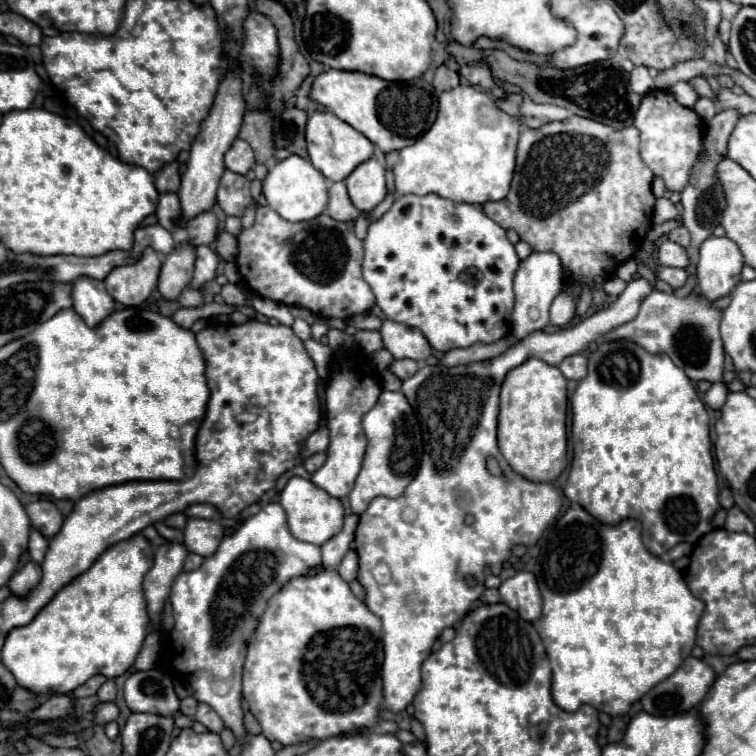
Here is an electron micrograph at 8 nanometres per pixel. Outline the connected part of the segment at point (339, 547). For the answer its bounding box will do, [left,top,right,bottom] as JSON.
[321,514,359,568]

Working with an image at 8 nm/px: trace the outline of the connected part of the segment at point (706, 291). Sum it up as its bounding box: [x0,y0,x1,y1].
[697,236,743,300]

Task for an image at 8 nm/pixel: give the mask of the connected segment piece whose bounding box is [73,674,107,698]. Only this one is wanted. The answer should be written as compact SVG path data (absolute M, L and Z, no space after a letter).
M97 674L97 676L93 676L93 678L89 678L81 688L77 688L73 694L75 694L75 698L85 698L85 696L93 696L93 694L97 694L97 690L101 688L101 684L105 682L107 678L105 676L101 676L101 674Z

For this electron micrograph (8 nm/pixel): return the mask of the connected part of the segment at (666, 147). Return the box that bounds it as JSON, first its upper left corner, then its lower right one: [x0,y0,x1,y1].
[635,90,701,192]

